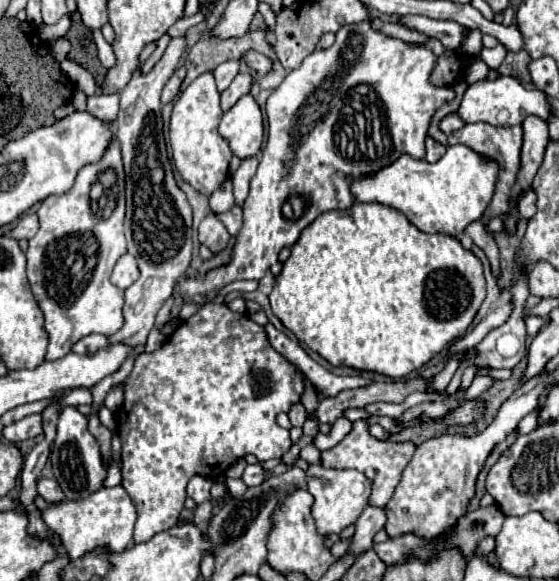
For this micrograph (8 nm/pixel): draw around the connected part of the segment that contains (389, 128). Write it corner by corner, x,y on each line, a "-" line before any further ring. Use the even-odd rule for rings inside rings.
361,21
361,23
355,23
355,25
345,25
337,31
337,41
325,49
325,51
315,51
311,53
309,57
303,59
301,67
295,69
295,71
289,71
287,77
283,79
283,83
269,95
267,99
267,145
265,149
261,151
261,159
259,159
259,167
257,167
257,173
255,177
251,179
251,191
249,191
249,197
243,205
243,227
237,235
237,243
233,247
233,259
227,267
221,267
221,269
215,269
211,273
207,273
205,277
197,277
197,279
185,279
179,283
179,293
185,297
185,303
189,301
197,301
197,303
205,303
209,299
213,299
217,295
217,289
231,283
231,281
237,281
237,279
255,279
259,281
265,271
277,261
277,255
283,247
291,247
301,231
321,213
325,211
333,211
333,209
351,209
353,207
353,195
349,193
349,181
353,181
353,177
365,177
369,173
377,173
377,169
385,169
385,165
391,165
393,161
397,161
397,157
401,157
403,153
415,157
415,159
423,159
425,157
425,137
427,137
427,127
429,127
429,121
433,117
433,113
447,101
455,99
455,91
451,87
433,87
431,81
429,81
429,75
431,75
431,69
433,69
433,63
435,63
435,55
429,51
429,49
423,49
423,47
409,47
409,43
401,41
401,39
395,39
395,37
387,37
379,31
373,31
369,21

